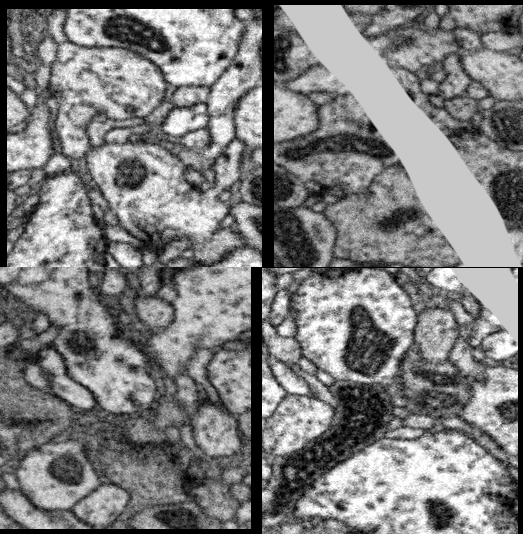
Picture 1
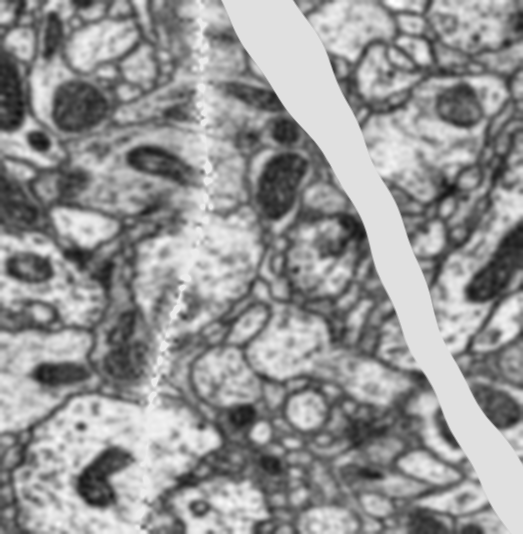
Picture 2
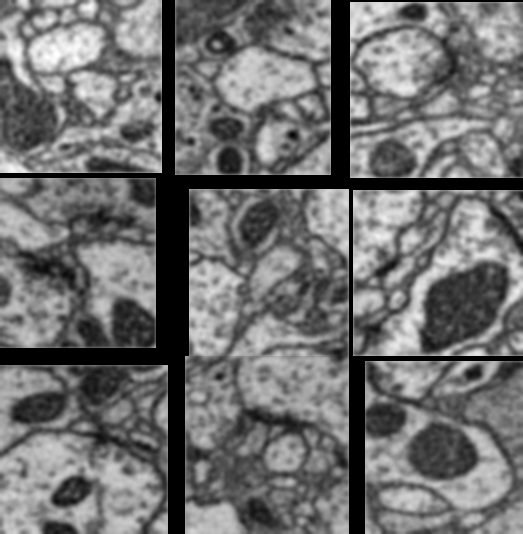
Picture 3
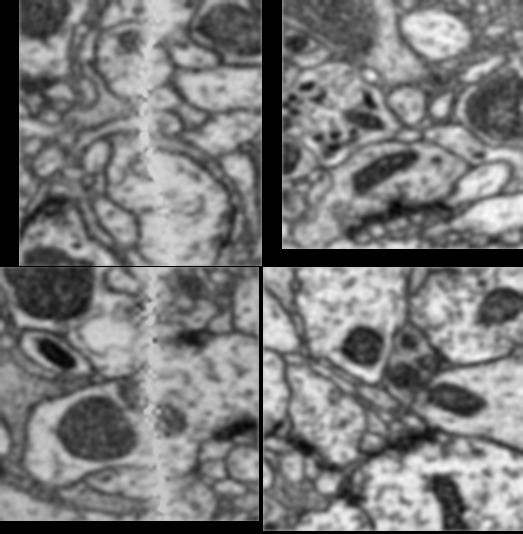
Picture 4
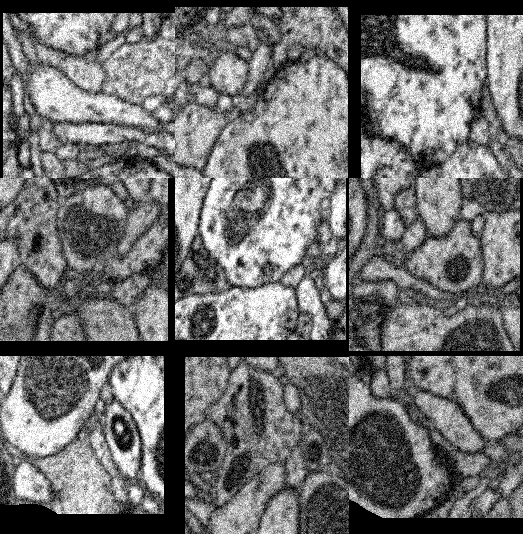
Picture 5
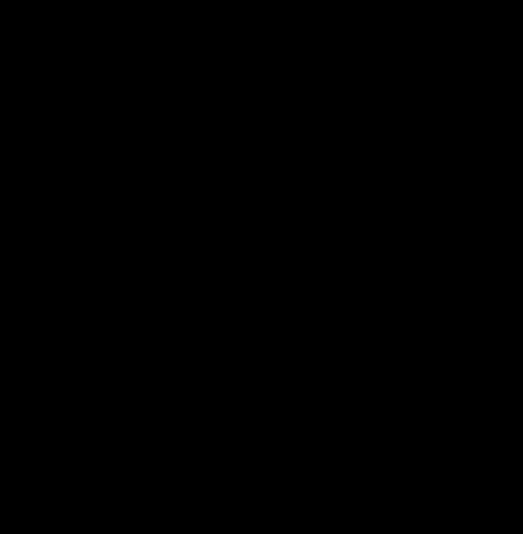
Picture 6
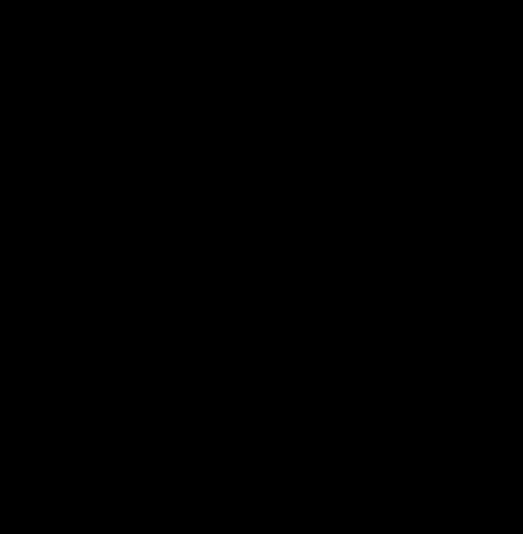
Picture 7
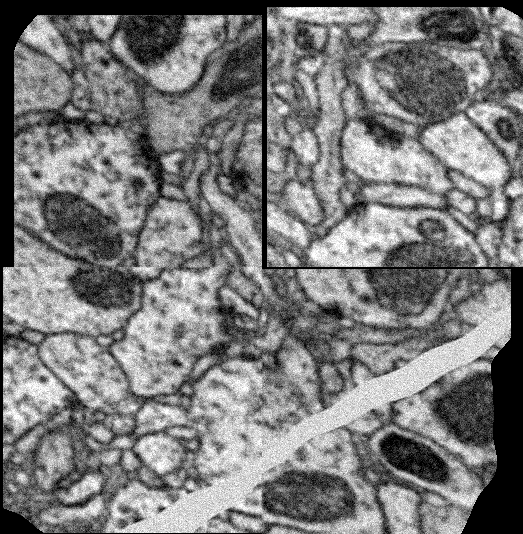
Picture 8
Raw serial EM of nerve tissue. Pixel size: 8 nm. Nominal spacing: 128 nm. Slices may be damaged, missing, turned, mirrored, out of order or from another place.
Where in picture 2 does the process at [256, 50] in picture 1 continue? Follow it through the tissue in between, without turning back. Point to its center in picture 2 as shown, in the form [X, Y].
[376, 79]

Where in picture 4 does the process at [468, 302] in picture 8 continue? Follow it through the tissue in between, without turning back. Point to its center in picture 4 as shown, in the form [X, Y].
[118, 222]

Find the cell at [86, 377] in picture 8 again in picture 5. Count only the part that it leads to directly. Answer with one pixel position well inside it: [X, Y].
[472, 177]

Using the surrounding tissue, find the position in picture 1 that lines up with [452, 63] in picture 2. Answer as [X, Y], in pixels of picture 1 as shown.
[131, 130]

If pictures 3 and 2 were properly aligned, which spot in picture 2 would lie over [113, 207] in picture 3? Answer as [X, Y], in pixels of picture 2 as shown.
[187, 186]

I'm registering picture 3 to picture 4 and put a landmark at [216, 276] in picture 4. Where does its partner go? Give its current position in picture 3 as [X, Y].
[314, 287]

